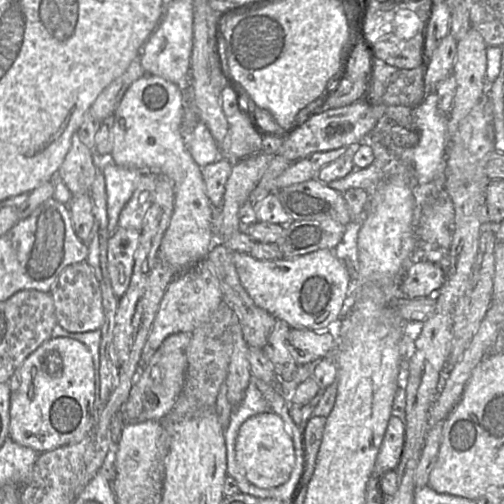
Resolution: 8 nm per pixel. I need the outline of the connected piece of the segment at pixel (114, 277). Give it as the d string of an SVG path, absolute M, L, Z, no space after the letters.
M118 227L108 239L107 271L117 298L128 288L139 236L140 230Z

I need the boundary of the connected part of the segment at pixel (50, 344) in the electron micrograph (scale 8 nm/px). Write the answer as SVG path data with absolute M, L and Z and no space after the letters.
M51 337L43 342L15 370L8 381L10 389L9 437L17 444L43 453L83 440L94 429L95 375L92 355L80 341Z

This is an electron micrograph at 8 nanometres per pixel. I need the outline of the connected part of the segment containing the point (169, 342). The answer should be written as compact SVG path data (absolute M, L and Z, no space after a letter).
M179 332L169 335L148 363L139 371L127 400L123 404L124 424L140 423L148 420L160 421L169 413L181 393L187 367L186 351L191 341L191 333Z

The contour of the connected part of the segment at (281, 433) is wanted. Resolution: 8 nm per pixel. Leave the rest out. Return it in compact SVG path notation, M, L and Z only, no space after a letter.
M273 411L248 418L240 427L235 444L236 461L253 485L269 489L284 484L295 465L293 440L284 421Z

